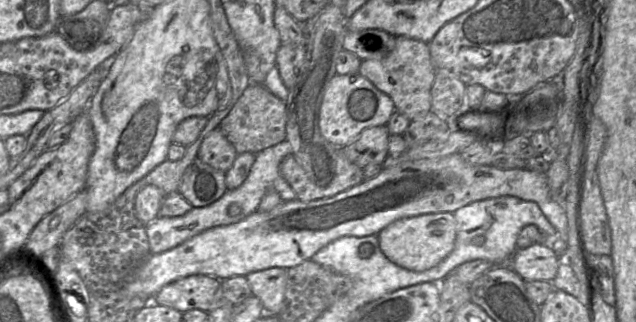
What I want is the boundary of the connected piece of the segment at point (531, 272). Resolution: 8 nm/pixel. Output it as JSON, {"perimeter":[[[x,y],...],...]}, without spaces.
{"perimeter":[[[534,243],[526,248],[517,249],[510,261],[505,262],[505,265],[511,268],[524,280],[542,280],[552,282],[556,277],[560,258],[549,246],[542,243]]]}

